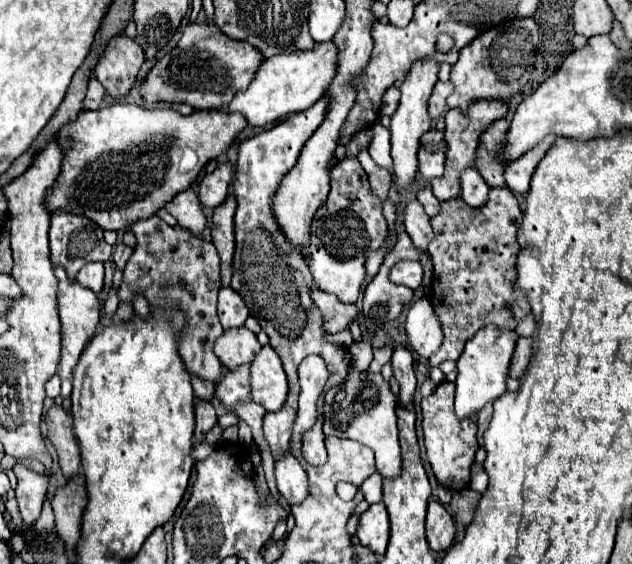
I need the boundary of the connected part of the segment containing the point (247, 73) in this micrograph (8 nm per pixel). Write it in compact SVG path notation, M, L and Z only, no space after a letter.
M192 23L184 29L182 39L178 41L178 45L172 49L172 53L168 53L166 57L162 57L144 77L142 81L142 89L140 89L140 97L146 103L158 103L158 101L166 101L166 103L186 103L194 109L220 109L226 107L230 103L230 99L240 91L246 89L256 73L256 69L262 63L262 53L258 49L254 49L250 43L246 41L232 41L228 35L224 35L214 23Z

